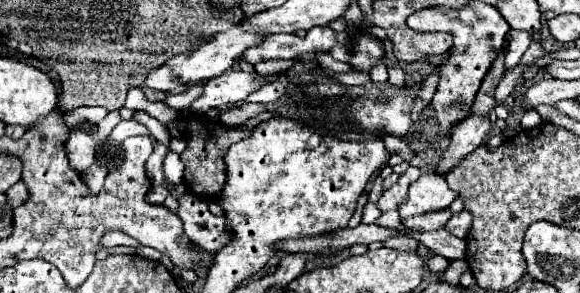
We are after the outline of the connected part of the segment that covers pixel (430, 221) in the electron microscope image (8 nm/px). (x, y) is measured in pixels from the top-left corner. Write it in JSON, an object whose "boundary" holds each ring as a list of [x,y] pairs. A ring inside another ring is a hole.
{"boundary":[[[446,209],[440,213],[436,211],[436,213],[426,213],[420,217],[410,217],[410,219],[402,221],[402,225],[406,229],[414,229],[414,231],[434,231],[434,229],[442,229],[450,217],[452,217],[452,211]]]}

